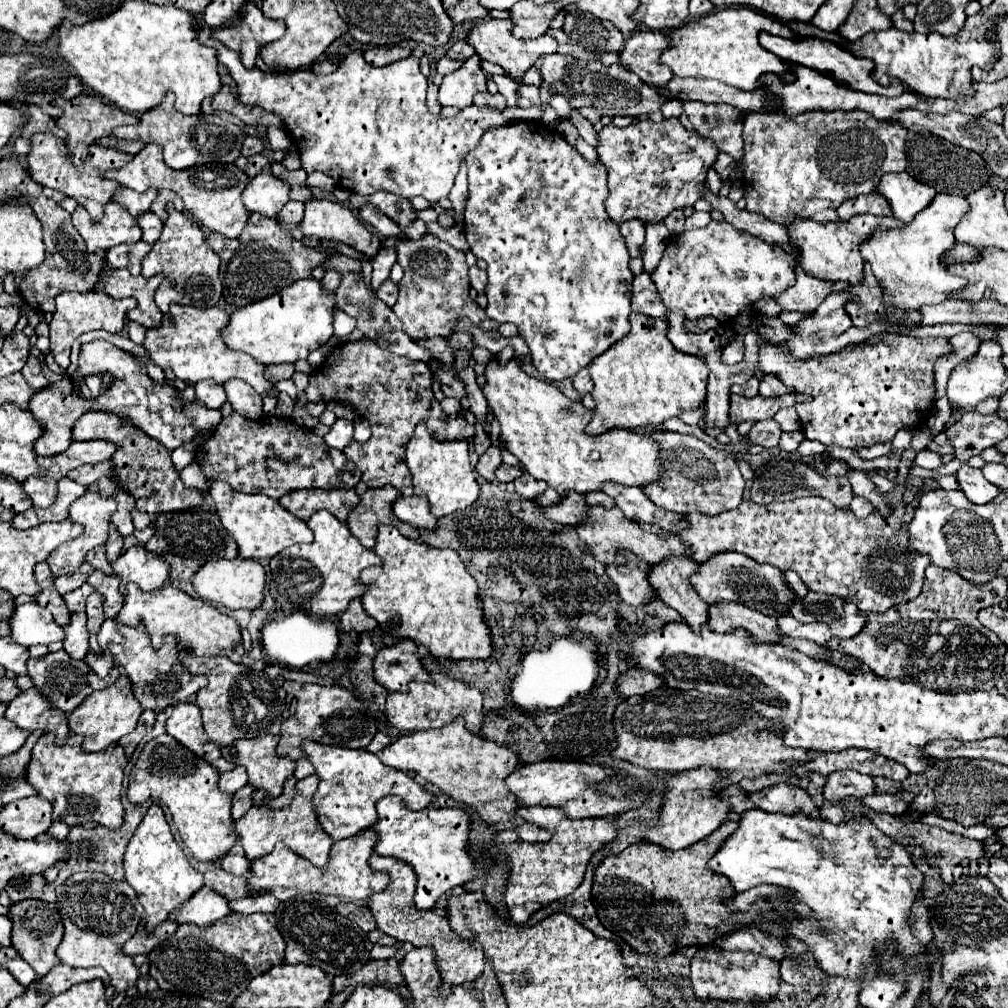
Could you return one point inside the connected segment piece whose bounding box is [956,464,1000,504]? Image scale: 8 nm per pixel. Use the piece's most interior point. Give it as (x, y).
(977, 489)

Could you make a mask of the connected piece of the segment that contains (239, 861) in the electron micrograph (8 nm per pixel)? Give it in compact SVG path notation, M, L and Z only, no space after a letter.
M240 842L234 844L234 848L220 860L222 868L230 874L236 874L236 876L244 876L250 872L250 860L246 858L244 854L244 848Z

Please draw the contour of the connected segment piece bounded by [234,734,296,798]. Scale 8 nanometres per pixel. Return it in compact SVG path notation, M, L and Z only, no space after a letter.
M256 736L252 740L238 740L234 762L244 766L254 788L264 788L272 798L282 794L286 778L294 772L296 762L276 754L278 736Z

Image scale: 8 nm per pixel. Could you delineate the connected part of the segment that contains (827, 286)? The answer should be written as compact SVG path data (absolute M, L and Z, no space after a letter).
M796 268L796 284L780 294L776 300L788 312L810 312L816 310L828 294L848 288L848 282L820 282L820 278L808 276L802 268Z

